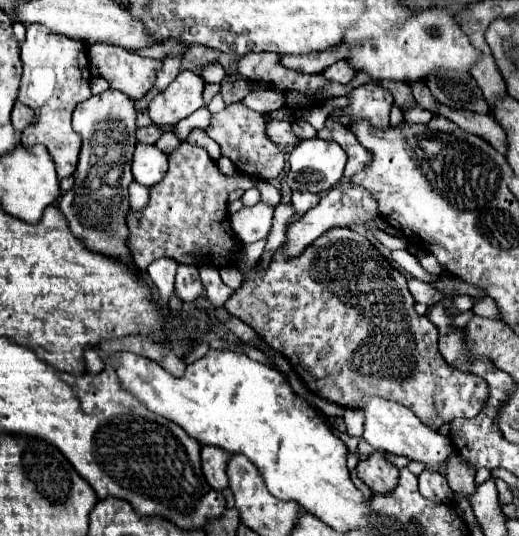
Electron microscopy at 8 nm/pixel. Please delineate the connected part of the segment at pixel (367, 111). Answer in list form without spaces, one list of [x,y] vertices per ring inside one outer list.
[[[368,83],[354,89],[348,95],[348,99],[350,99],[350,105],[344,109],[348,117],[366,119],[374,127],[388,127],[388,113],[394,99],[386,89]]]

